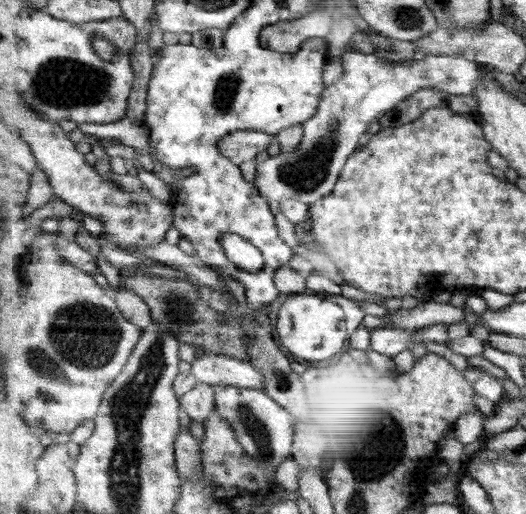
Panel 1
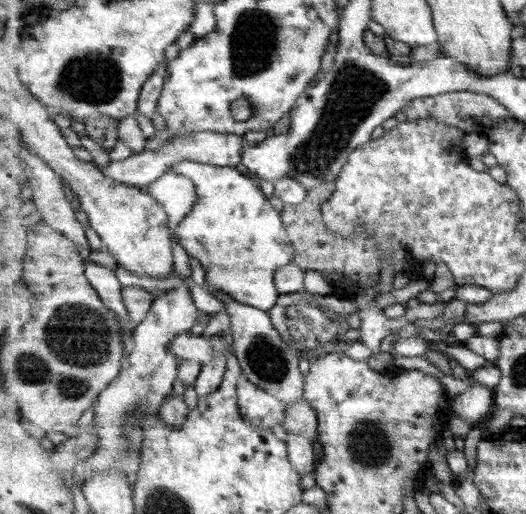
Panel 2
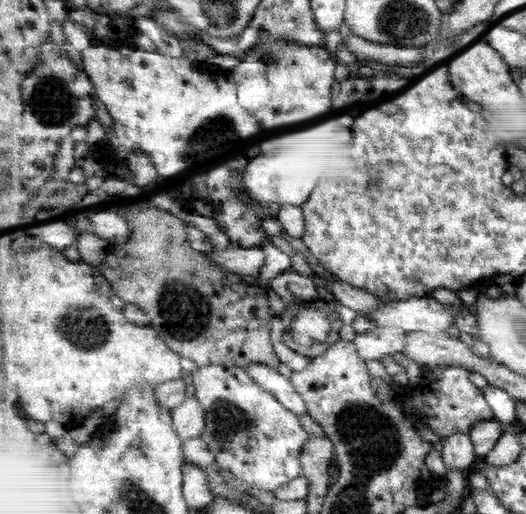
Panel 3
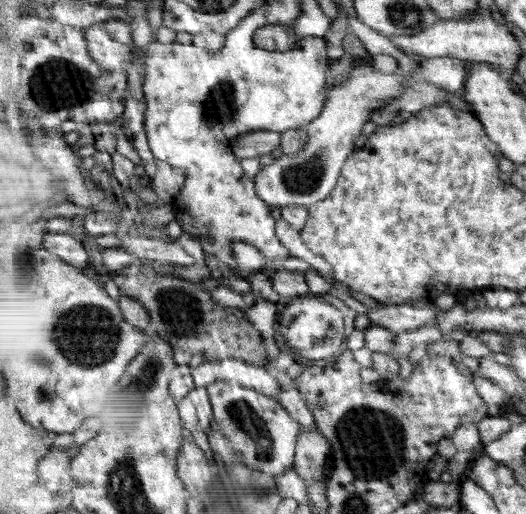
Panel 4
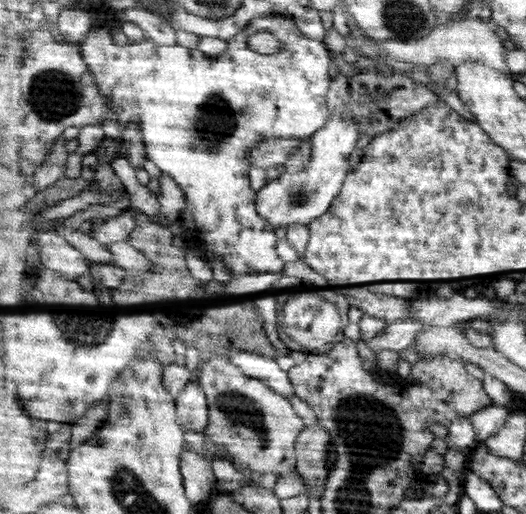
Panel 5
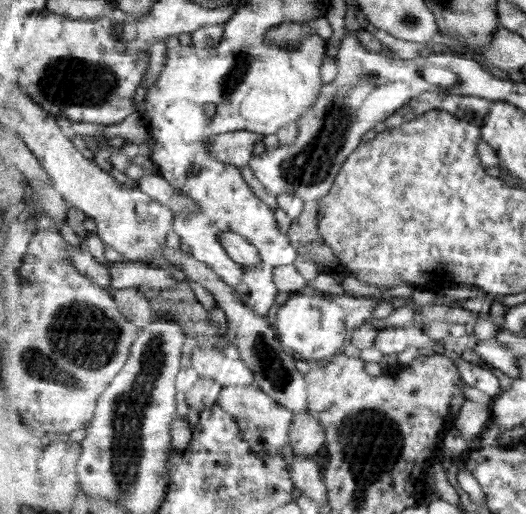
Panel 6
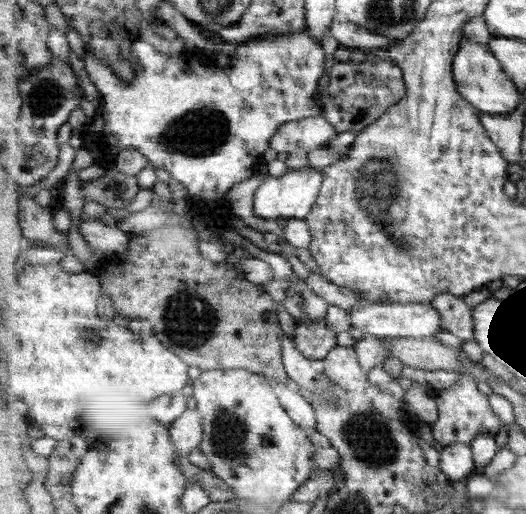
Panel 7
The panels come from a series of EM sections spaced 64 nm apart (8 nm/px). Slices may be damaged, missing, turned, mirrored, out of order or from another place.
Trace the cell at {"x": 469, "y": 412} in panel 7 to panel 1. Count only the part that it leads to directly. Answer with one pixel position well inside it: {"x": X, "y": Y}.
{"x": 384, "y": 434}

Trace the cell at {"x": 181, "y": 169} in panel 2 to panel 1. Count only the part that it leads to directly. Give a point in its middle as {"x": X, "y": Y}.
{"x": 195, "y": 99}

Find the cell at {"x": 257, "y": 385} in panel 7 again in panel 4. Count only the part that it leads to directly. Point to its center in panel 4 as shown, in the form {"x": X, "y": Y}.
{"x": 266, "y": 437}

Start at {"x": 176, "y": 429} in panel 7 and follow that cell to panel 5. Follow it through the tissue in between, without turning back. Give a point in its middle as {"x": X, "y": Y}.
{"x": 193, "y": 407}

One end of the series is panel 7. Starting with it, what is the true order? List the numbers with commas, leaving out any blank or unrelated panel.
7, 3, 5, 4, 1, 6, 2

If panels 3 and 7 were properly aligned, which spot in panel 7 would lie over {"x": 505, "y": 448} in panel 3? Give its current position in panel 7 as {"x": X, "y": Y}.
{"x": 507, "y": 452}

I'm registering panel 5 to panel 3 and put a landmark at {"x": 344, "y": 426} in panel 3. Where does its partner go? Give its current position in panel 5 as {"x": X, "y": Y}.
{"x": 345, "y": 419}

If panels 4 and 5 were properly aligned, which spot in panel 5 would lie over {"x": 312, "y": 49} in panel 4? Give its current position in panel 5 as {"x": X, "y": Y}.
{"x": 313, "y": 56}

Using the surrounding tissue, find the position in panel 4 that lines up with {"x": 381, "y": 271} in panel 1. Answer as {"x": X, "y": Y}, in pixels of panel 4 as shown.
{"x": 381, "y": 271}

